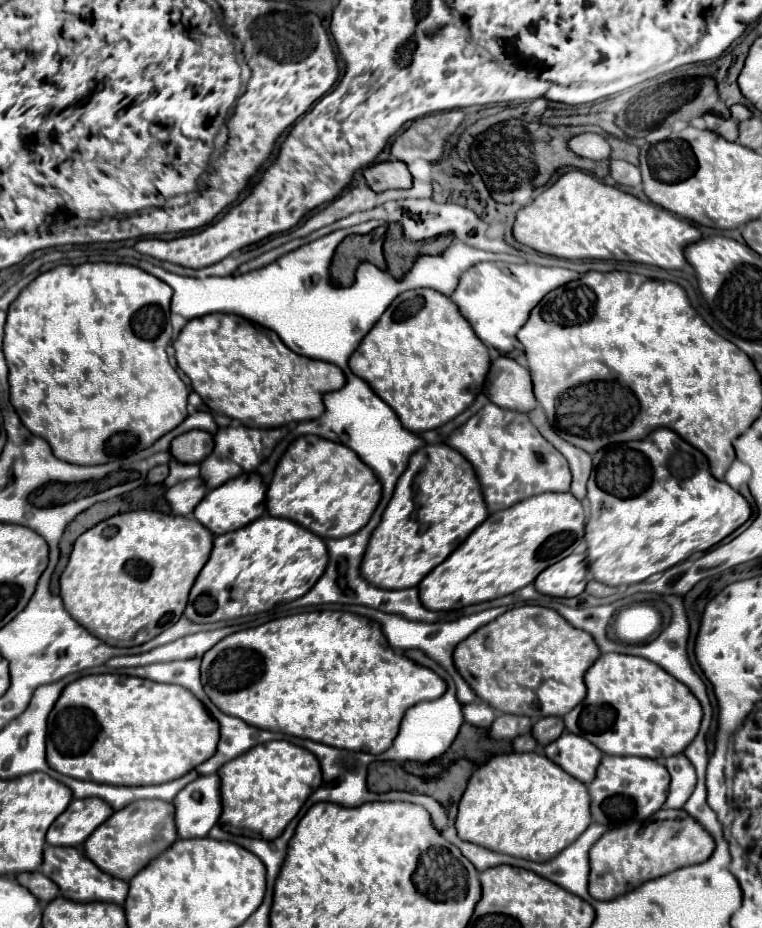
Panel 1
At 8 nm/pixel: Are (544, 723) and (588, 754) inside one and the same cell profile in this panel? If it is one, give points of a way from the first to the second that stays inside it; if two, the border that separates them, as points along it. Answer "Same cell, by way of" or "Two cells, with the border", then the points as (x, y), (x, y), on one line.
Two cells, with the border (541, 748), (547, 746), (547, 744), (550, 744), (552, 741), (558, 740), (559, 736), (562, 736), (566, 731)

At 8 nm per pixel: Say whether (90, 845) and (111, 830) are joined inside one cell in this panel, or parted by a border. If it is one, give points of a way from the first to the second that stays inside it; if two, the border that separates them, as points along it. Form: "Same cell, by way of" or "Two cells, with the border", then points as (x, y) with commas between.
Same cell, by way of (99, 835)

